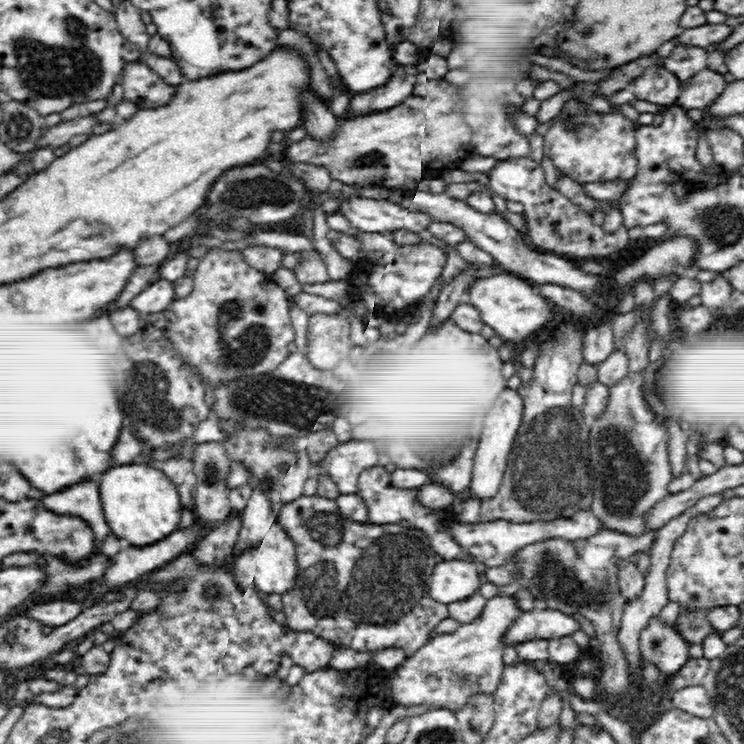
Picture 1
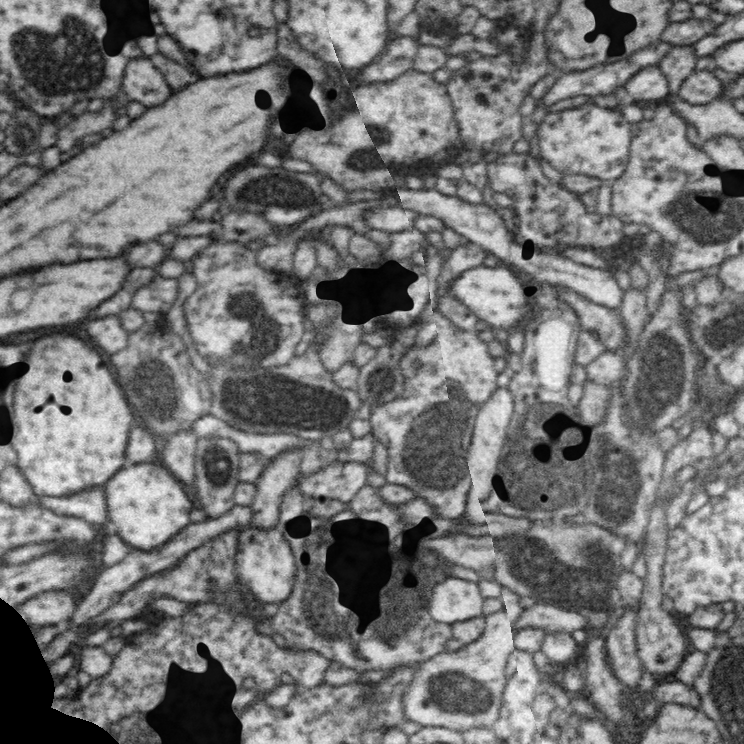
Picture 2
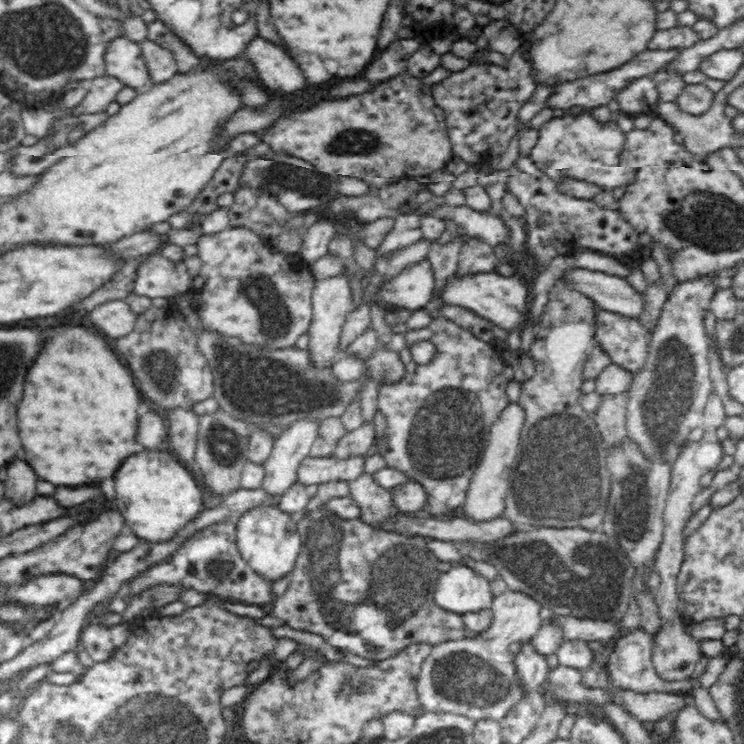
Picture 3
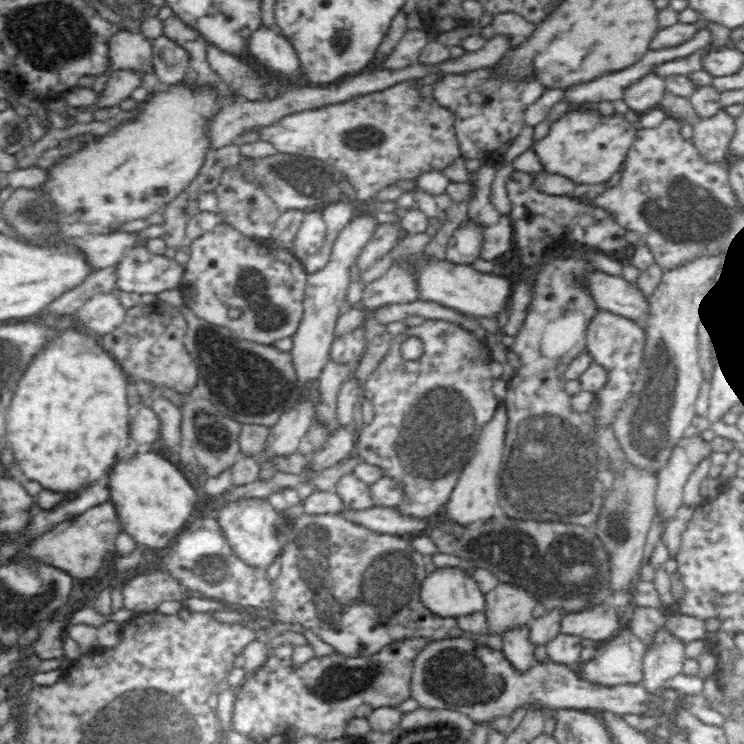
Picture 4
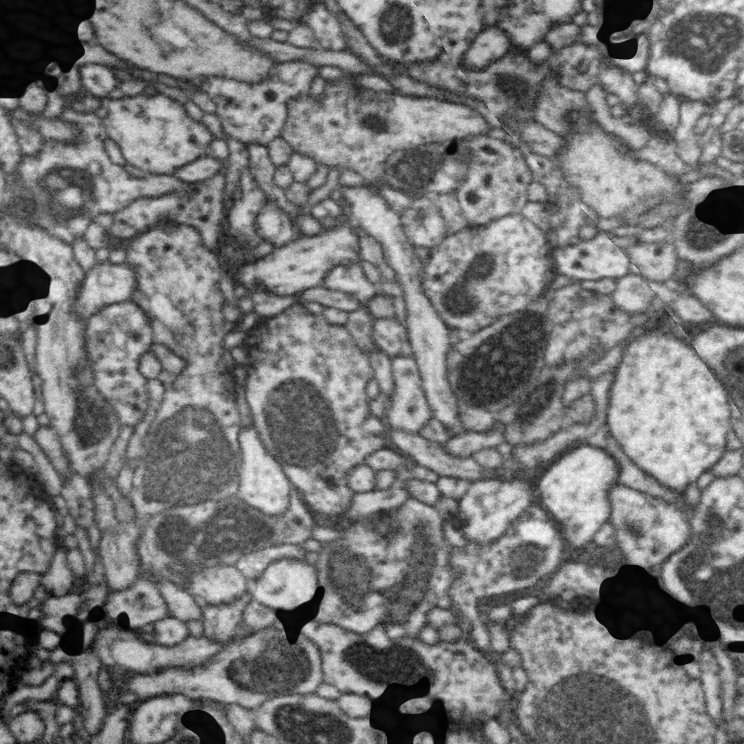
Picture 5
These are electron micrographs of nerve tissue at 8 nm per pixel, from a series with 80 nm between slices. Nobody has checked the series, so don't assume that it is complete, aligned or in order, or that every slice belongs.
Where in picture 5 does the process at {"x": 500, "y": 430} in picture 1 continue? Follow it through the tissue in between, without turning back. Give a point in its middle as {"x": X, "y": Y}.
{"x": 261, "y": 484}

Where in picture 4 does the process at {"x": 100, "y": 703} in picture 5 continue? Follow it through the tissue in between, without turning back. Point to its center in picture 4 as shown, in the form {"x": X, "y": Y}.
{"x": 664, "y": 660}

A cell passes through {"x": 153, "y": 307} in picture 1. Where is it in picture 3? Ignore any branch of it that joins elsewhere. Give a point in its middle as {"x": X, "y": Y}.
{"x": 157, "y": 278}

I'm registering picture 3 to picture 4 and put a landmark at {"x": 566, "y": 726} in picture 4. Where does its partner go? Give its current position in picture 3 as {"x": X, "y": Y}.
{"x": 576, "y": 726}

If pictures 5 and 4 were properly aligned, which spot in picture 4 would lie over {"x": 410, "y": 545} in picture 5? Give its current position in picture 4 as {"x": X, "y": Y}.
{"x": 326, "y": 555}

